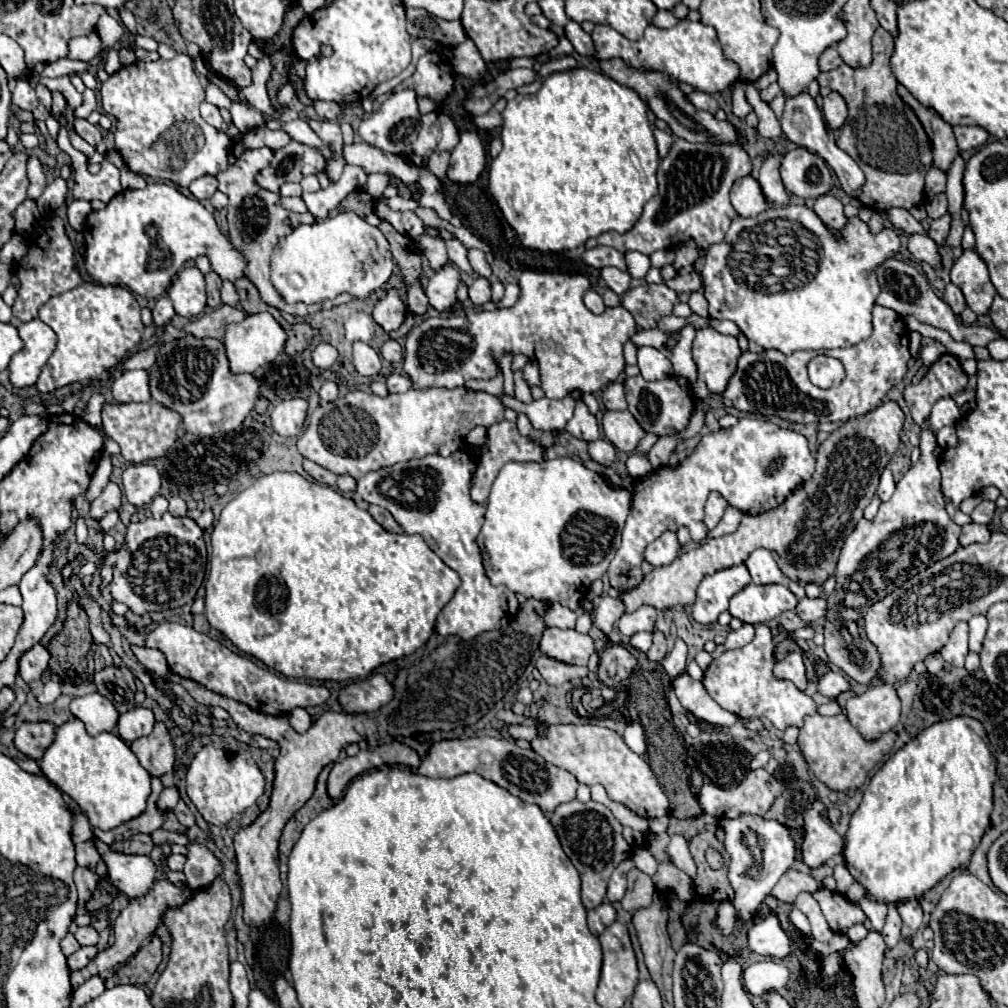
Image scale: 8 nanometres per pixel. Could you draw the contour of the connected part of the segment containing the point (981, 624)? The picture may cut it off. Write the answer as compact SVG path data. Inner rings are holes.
M974 616L970 622L970 652L980 652L982 644L984 644L984 636L986 636L986 628L988 628L988 620L984 616Z

